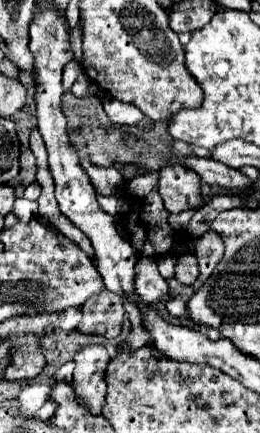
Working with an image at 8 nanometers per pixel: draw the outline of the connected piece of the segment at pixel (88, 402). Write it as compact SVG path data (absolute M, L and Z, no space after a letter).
M84 345L76 351L74 385L80 403L92 413L100 413L106 395L104 373L108 367L108 351L104 345Z

